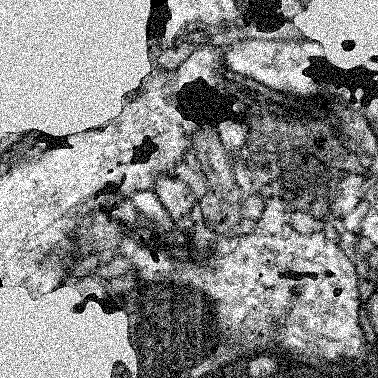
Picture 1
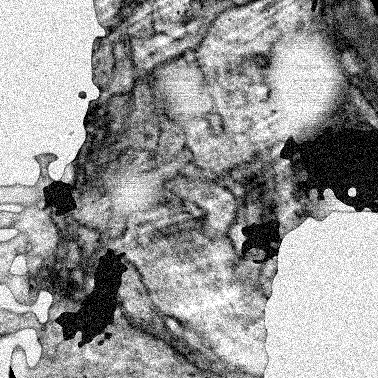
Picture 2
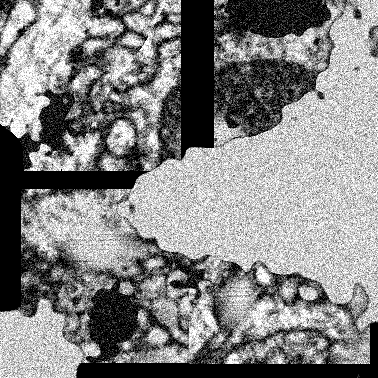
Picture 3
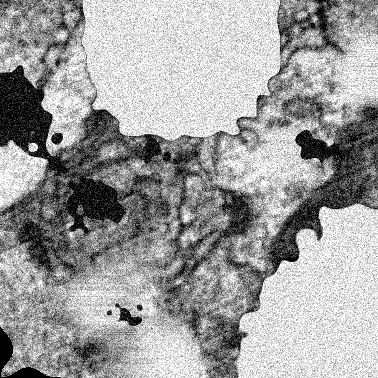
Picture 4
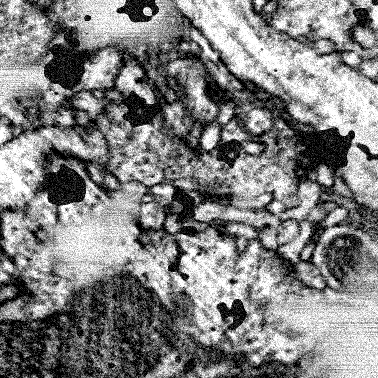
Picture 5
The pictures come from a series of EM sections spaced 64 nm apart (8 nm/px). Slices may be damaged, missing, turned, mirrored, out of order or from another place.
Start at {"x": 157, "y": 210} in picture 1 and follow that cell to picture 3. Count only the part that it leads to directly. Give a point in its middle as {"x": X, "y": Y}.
{"x": 128, "y": 40}

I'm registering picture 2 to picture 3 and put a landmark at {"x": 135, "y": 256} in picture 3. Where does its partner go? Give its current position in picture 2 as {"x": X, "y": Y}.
{"x": 111, "y": 73}

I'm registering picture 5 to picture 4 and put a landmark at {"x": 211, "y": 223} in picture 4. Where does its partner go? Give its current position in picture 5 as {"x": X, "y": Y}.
{"x": 149, "y": 211}

